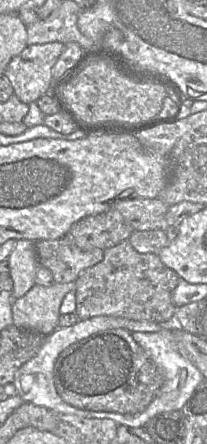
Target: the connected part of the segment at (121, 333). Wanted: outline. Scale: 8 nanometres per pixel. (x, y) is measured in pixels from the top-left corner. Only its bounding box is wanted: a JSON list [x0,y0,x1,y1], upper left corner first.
[54,329,164,415]

